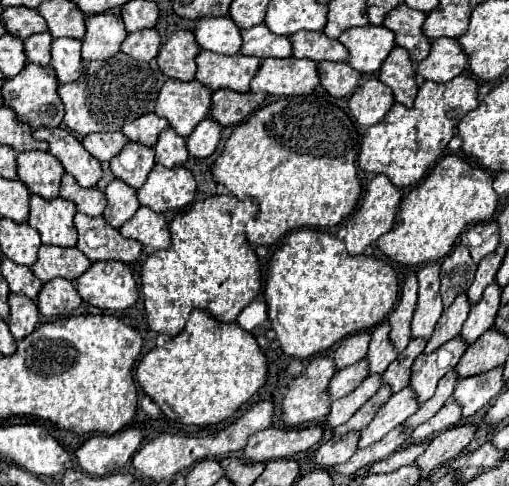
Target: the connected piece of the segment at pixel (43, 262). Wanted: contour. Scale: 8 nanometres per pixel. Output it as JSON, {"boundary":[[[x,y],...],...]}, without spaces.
{"boundary":[[[42,245],[38,249],[38,259],[30,269],[42,283],[46,283],[54,277],[64,277],[74,281],[88,267],[90,267],[90,261],[76,247],[64,249],[64,247]]]}

